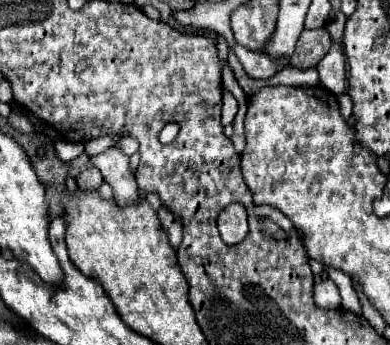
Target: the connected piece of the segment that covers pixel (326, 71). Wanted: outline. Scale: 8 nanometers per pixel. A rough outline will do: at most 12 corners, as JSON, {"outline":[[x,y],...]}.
{"outline":[[337,42],[317,64],[321,84],[345,92],[345,56]]}

